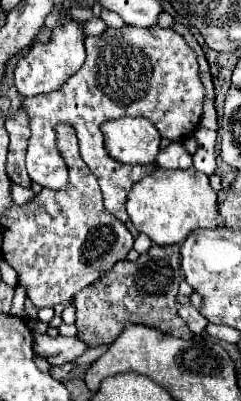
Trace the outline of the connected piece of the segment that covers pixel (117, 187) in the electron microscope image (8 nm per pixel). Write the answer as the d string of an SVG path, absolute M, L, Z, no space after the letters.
M122 27L108 29L100 37L86 39L86 63L72 75L60 89L26 97L22 105L30 115L32 137L28 139L28 175L42 187L64 189L68 183L68 165L60 151L56 149L56 127L68 123L78 137L80 157L86 161L88 169L98 179L104 195L104 207L122 223L128 223L126 197L134 183L158 169L156 163L150 165L128 165L112 159L104 147L104 133L100 127L110 119L120 117L146 117L150 119L162 137L170 141L182 141L192 135L200 123L204 101L204 87L198 79L198 63L194 51L184 43L174 29L140 29Z

